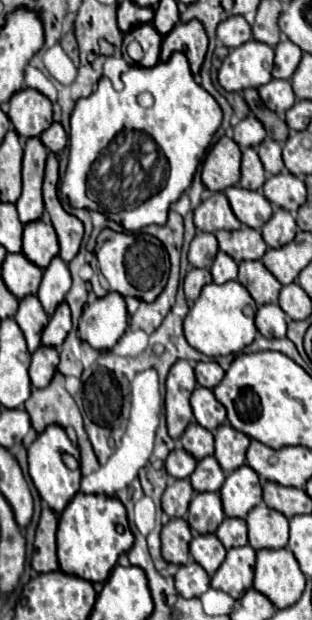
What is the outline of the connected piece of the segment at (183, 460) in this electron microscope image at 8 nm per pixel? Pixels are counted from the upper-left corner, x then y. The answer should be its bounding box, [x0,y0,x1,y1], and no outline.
[166,445,196,479]

